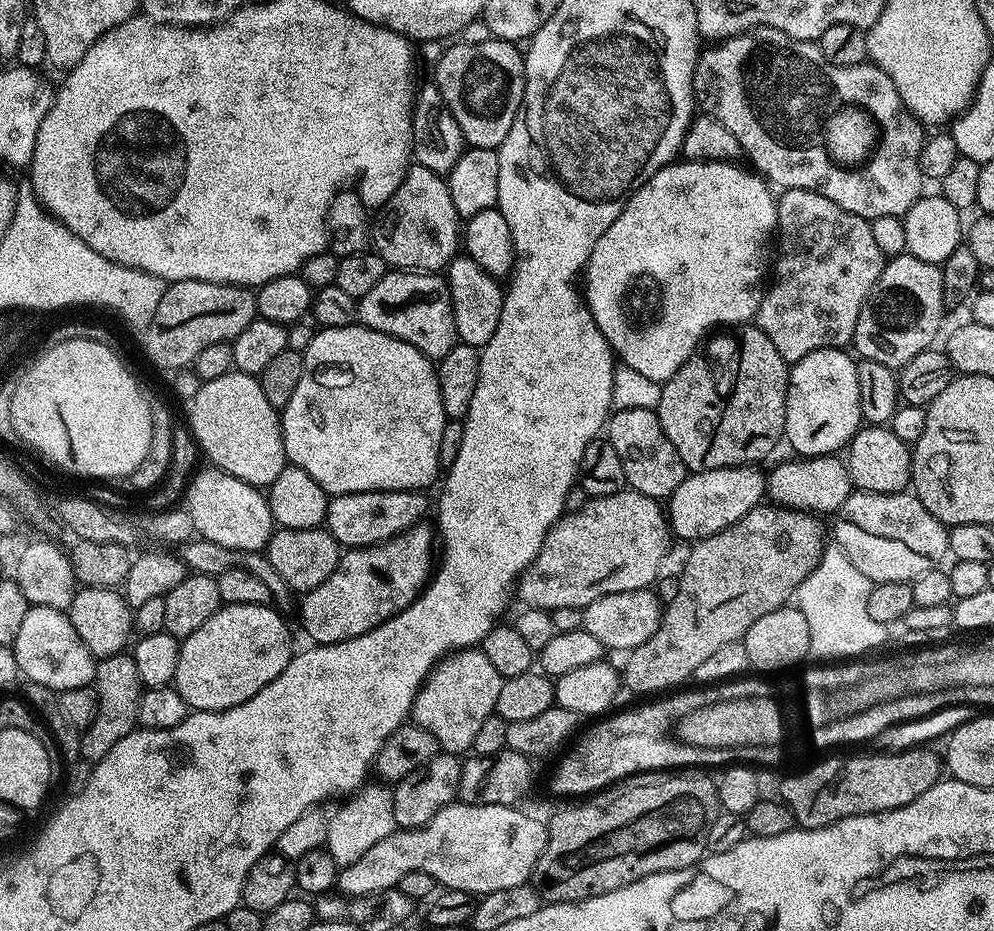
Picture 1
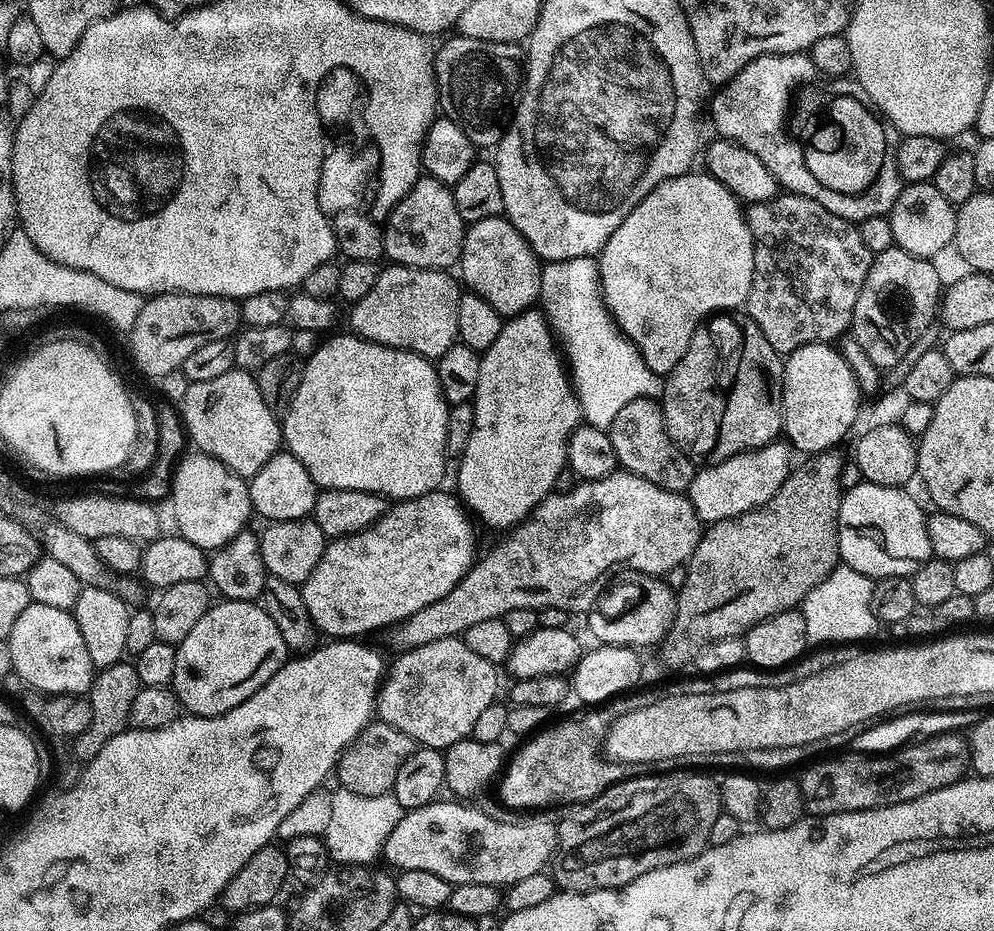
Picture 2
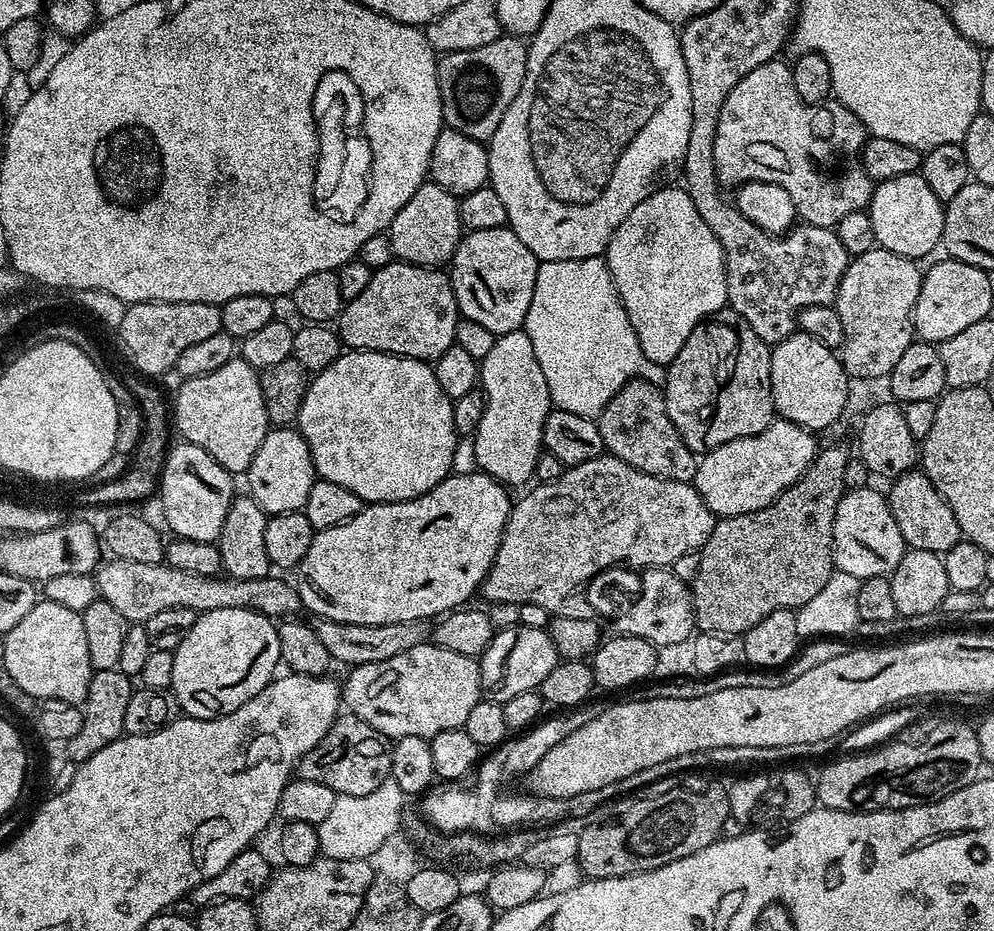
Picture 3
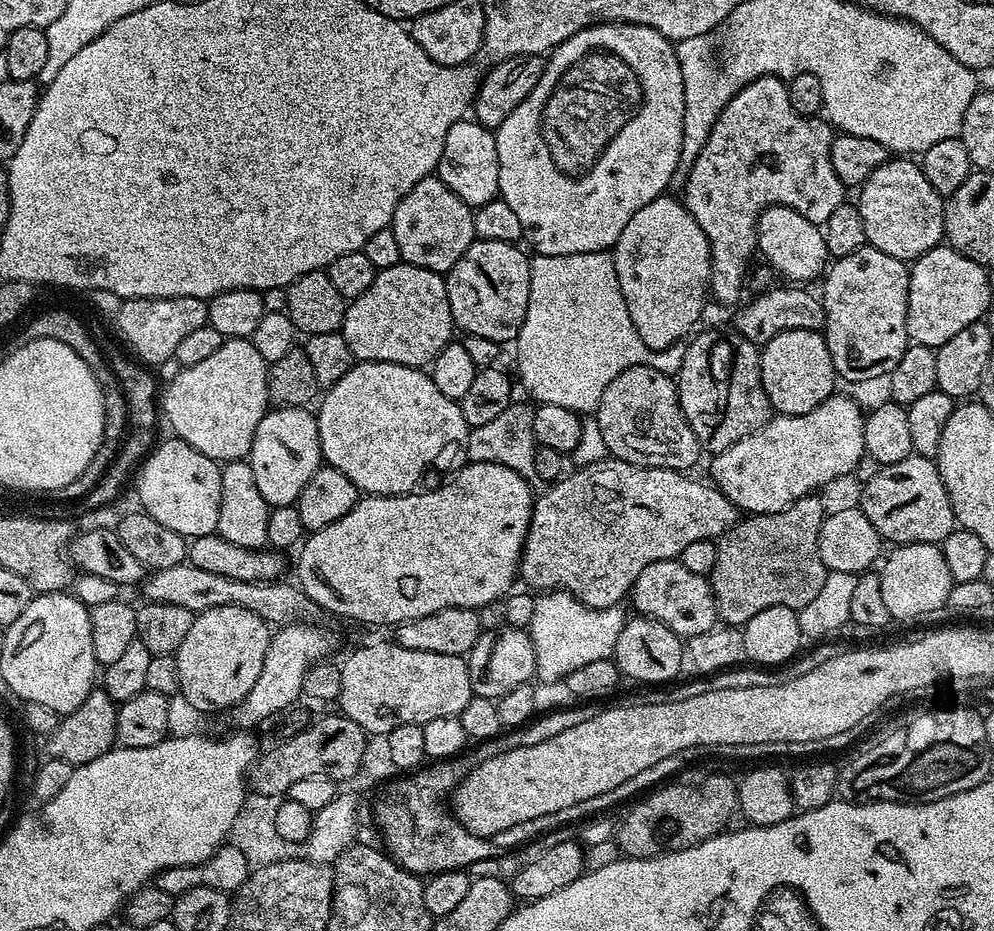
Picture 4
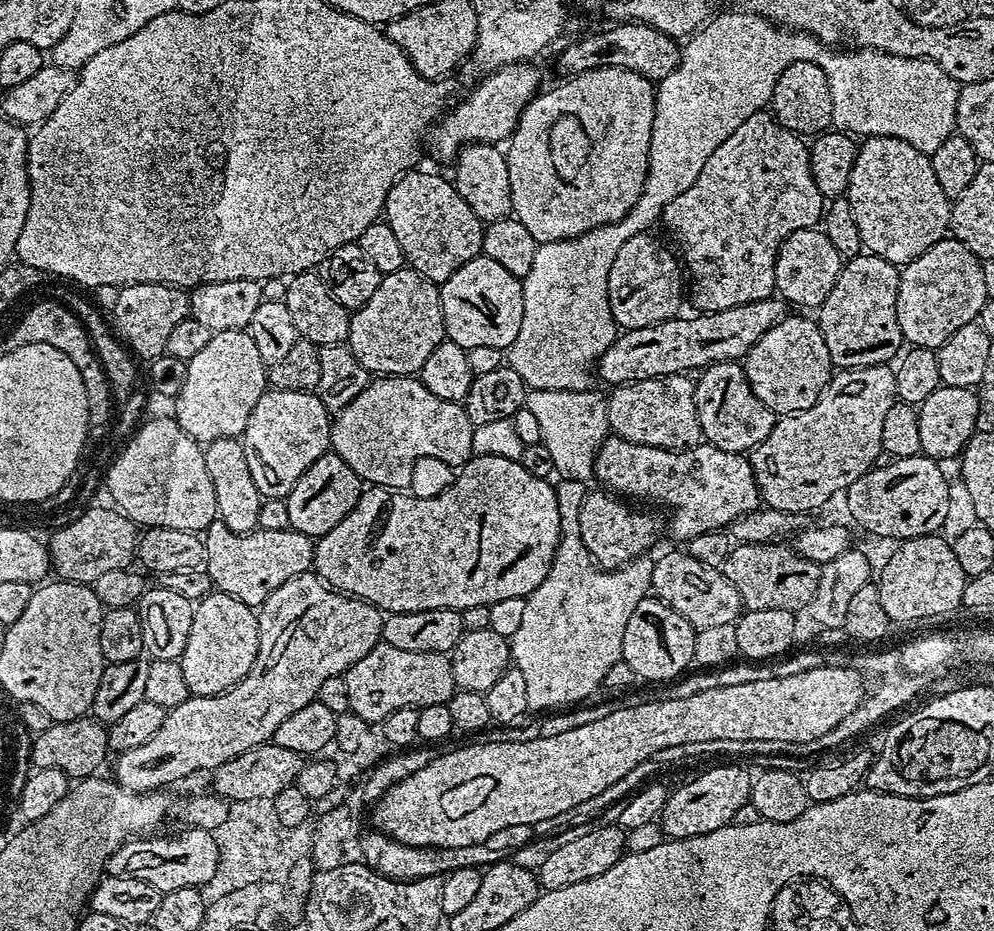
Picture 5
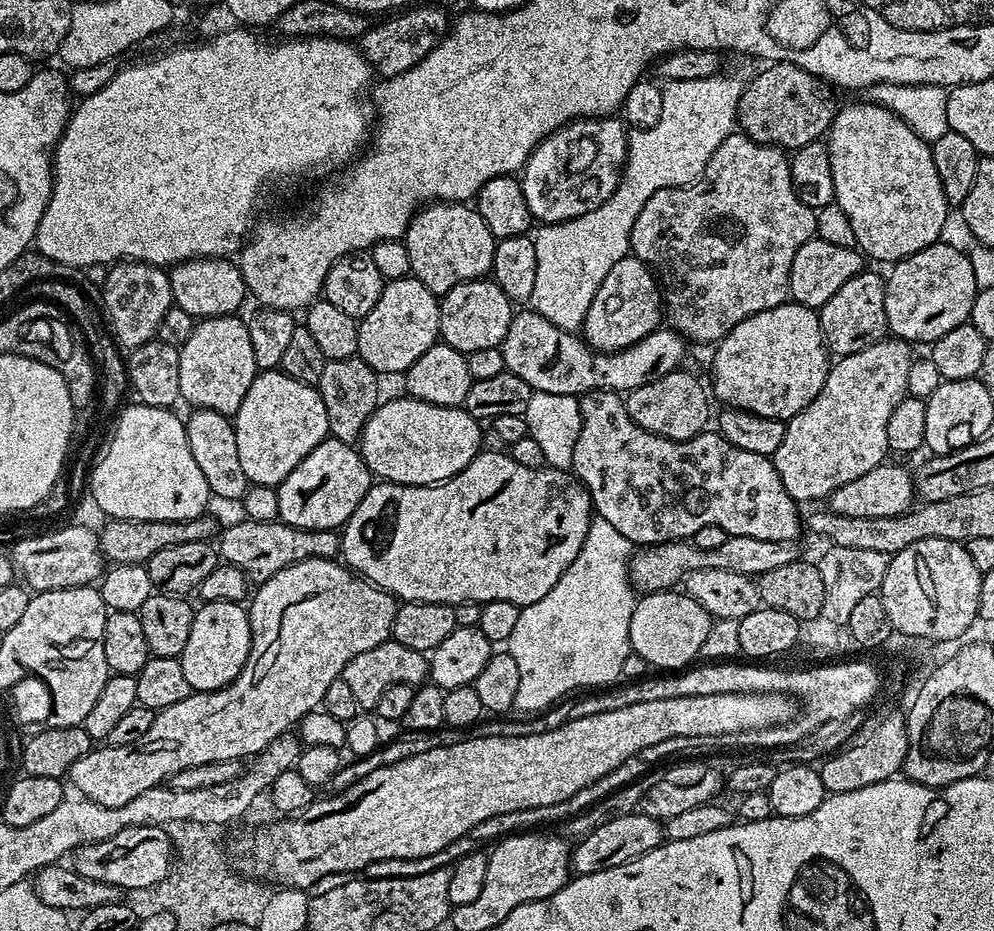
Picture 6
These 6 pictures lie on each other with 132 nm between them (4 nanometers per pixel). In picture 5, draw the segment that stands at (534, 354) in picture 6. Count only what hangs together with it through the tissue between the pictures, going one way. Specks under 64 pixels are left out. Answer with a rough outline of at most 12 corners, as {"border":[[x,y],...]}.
{"border":[[779,298],[621,331],[608,386],[739,361],[784,319]]}

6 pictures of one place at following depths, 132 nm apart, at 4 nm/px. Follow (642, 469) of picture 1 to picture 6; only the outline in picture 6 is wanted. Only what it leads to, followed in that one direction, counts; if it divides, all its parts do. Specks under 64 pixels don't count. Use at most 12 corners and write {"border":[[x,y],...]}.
{"border":[[671,372],[627,393],[636,424],[671,440],[709,427],[709,389]]}

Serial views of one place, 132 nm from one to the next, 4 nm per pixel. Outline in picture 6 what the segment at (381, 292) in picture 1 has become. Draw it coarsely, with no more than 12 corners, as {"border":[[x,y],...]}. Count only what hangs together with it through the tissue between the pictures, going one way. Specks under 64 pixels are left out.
{"border":[[409,274],[358,323],[360,359],[404,374],[440,340],[440,301]]}

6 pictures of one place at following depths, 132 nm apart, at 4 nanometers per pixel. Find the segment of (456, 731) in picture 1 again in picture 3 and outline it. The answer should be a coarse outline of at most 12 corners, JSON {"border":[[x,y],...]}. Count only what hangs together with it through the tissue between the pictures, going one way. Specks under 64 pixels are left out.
{"border":[[431,642],[355,665],[347,711],[389,738],[463,728],[477,657]]}

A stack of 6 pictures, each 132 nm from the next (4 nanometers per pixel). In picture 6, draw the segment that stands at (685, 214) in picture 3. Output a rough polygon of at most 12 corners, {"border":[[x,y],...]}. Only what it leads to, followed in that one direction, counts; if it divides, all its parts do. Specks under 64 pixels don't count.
{"border":[[631,254],[602,278],[584,319],[597,352],[662,324],[662,288]]}

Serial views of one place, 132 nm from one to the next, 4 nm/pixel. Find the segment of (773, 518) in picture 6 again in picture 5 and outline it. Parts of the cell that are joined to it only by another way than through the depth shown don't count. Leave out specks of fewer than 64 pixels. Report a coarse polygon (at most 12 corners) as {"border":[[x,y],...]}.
{"border":[[612,434],[594,480],[668,508],[676,540],[761,507],[752,461]]}

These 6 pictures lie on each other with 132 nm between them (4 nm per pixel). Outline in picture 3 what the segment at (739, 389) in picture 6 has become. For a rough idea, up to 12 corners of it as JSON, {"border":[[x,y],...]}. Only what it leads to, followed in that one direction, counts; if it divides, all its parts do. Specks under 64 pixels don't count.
{"border":[[807,334],[772,348],[772,401],[801,428],[830,427],[850,377]]}

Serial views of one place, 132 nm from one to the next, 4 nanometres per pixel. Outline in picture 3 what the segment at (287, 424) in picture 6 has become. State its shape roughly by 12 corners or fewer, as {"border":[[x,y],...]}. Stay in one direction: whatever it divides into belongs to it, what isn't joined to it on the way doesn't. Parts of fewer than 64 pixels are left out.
{"border":[[273,427],[247,479],[265,512],[299,512],[318,473],[307,440]]}

